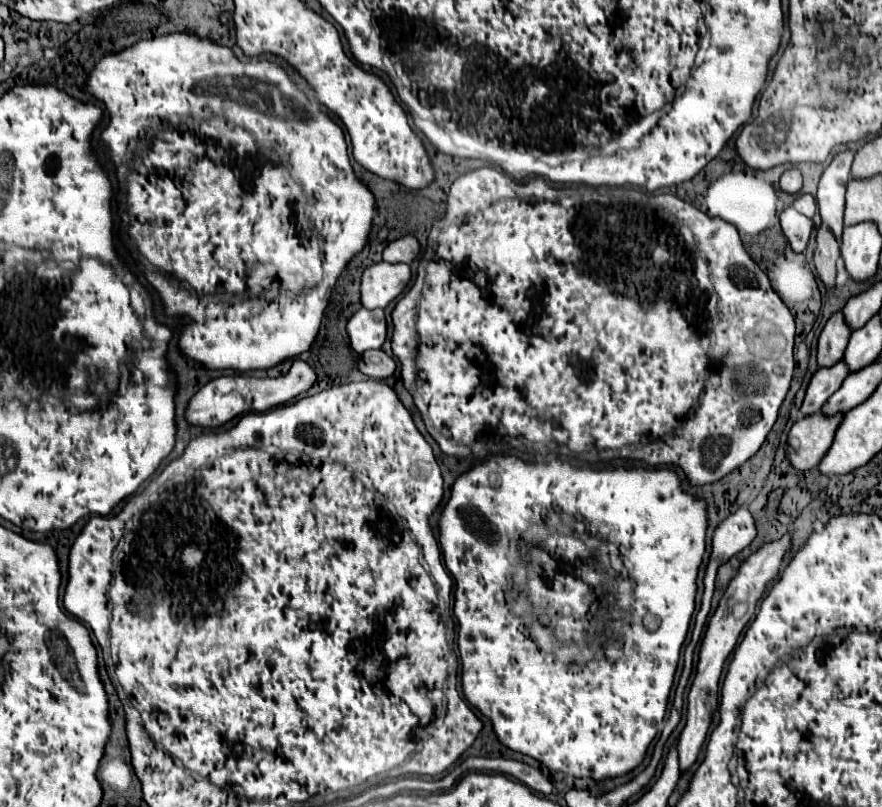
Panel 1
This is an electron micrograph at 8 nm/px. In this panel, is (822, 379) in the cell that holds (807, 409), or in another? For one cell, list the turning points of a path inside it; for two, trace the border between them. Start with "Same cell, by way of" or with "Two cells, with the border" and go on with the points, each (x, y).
Same cell, by way of (806, 407)

